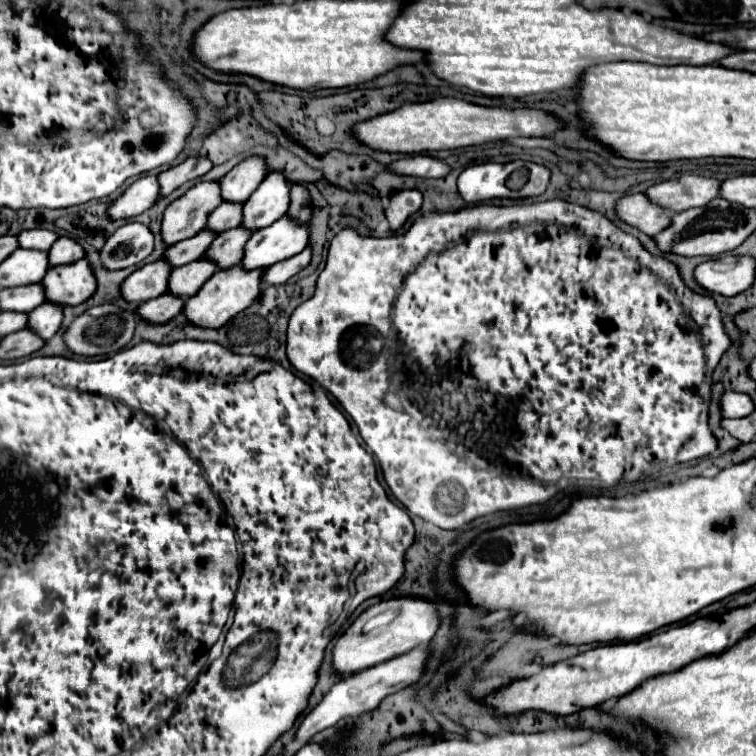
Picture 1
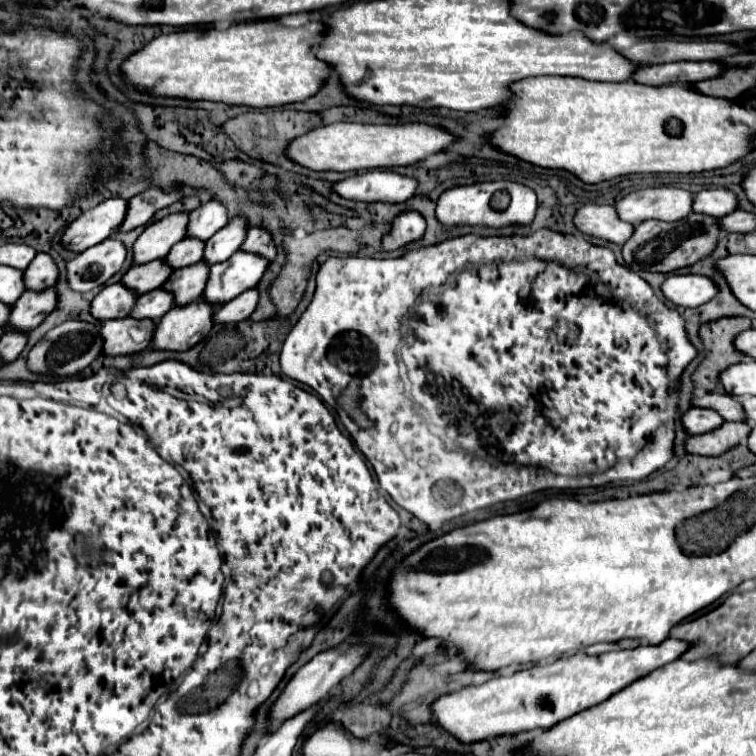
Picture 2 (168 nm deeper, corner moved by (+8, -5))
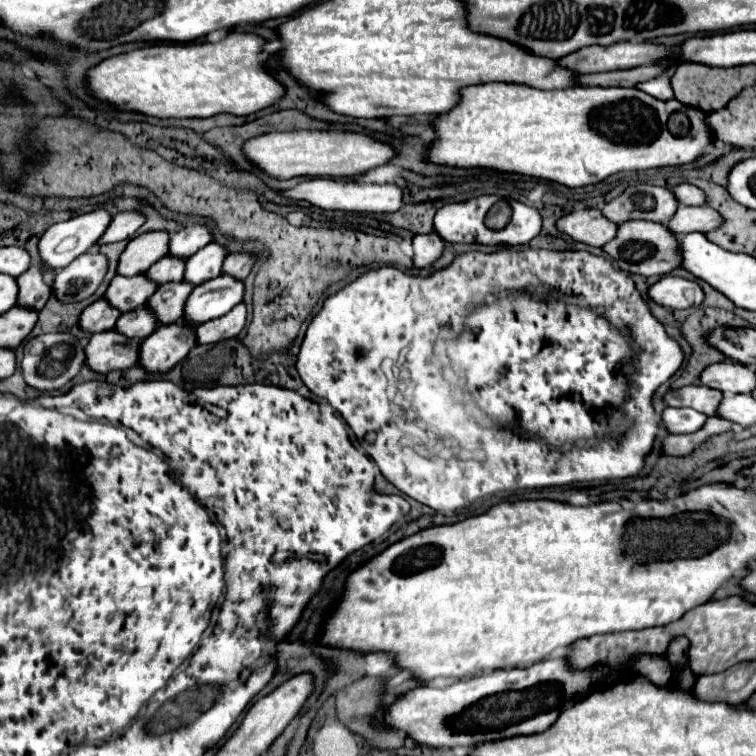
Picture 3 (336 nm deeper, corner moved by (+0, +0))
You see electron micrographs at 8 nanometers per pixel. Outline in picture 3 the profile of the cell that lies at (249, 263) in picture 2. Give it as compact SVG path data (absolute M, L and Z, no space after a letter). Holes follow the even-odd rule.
M217 276L207 284L193 288L185 302L183 322L197 328L209 320L221 318L243 298L243 282L231 276Z

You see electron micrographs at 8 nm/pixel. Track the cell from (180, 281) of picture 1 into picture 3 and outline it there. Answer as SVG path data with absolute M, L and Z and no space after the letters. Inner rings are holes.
M141 306L141 308L133 310L133 312L121 314L117 324L115 324L115 330L121 332L123 336L127 336L127 338L145 340L145 336L153 334L155 326L157 326L155 314L151 310L147 310L145 306Z

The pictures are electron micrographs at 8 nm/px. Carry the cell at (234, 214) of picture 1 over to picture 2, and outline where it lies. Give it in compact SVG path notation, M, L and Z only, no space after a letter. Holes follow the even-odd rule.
M185 237L177 245L173 245L173 249L167 255L167 263L173 269L193 265L193 263L201 261L201 253L203 253L205 245L207 245L207 241L197 241L195 237Z

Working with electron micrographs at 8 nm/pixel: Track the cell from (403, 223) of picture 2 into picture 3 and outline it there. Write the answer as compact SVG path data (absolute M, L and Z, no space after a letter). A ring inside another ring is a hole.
M431 232L431 234L417 234L413 238L413 250L415 250L415 258L413 264L415 268L429 268L433 266L441 256L443 256L443 240Z

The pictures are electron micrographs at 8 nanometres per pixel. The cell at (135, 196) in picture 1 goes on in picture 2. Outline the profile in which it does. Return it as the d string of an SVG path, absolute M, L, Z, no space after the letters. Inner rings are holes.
M111 197L99 203L97 207L83 211L63 233L63 241L73 251L85 251L91 245L101 243L111 235L111 231L119 229L127 215L127 201L121 197Z

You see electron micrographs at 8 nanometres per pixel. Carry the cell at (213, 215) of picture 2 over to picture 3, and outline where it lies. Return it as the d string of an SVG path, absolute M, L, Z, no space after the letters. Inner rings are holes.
M191 224L169 238L169 256L187 260L197 250L211 242L211 228L207 224Z

